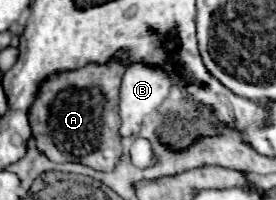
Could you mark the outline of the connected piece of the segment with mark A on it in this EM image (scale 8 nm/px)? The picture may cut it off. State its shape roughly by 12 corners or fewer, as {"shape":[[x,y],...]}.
{"shape":[[126,66],[40,86],[32,134],[52,162],[112,170]]}

